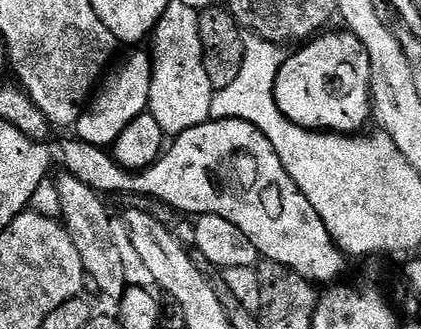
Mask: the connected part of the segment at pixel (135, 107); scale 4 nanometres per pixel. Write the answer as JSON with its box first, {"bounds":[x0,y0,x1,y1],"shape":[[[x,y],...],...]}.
{"bounds":[73,52,155,149],"shape":[[[135,52],[113,72],[102,81],[101,87],[94,93],[93,99],[79,115],[79,121],[73,126],[73,132],[79,135],[76,137],[82,143],[102,149],[114,145],[115,140],[121,138],[122,131],[139,115],[148,111],[151,103],[151,79],[155,70],[148,53],[146,56],[143,52]]]}

